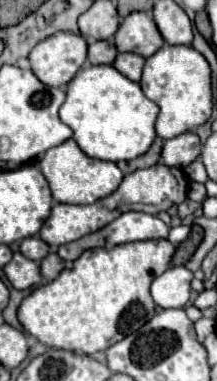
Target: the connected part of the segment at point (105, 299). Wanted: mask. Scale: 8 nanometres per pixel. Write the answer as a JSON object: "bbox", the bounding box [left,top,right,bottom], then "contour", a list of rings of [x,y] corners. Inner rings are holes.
{"bbox":[17,239,175,355],"contour":[[[167,239],[85,251],[73,261],[73,267],[63,269],[53,281],[33,289],[21,301],[17,319],[29,335],[47,347],[85,355],[105,351],[155,315],[149,287],[169,267],[173,253],[175,245]]]}

